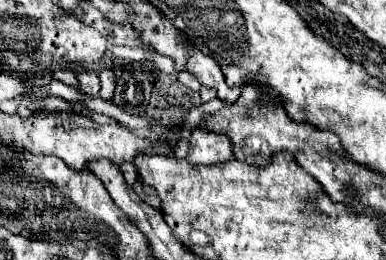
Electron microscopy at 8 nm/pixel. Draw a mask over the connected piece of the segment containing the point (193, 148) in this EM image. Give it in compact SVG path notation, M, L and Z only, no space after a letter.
M195 133L189 139L189 153L187 161L191 165L215 165L231 159L231 141L223 137L221 133Z

